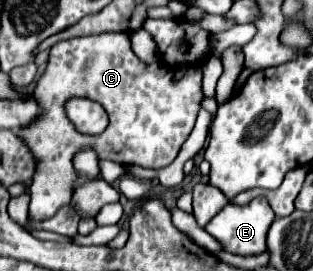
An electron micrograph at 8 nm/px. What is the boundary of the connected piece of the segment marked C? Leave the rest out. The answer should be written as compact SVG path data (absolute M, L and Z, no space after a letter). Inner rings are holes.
M104 33L104 35L88 35L88 37L76 37L68 41L60 41L50 49L50 59L46 71L40 75L36 81L34 89L34 99L38 101L40 115L26 127L18 129L20 139L30 147L34 161L36 161L36 173L30 185L30 219L48 219L52 217L60 207L70 203L74 181L76 181L76 172L72 160L74 155L82 149L94 149L100 159L110 159L120 165L126 163L138 163L148 169L162 169L168 167L182 143L188 139L196 115L200 111L200 99L202 99L202 71L199 65L192 66L183 77L183 82L172 81L172 69L162 67L162 63L152 63L146 65L142 63L132 47L130 39L126 33ZM70 97L86 97L92 101L98 101L108 117L110 125L102 135L80 135L72 123L68 123L68 117L64 115L64 103Z

